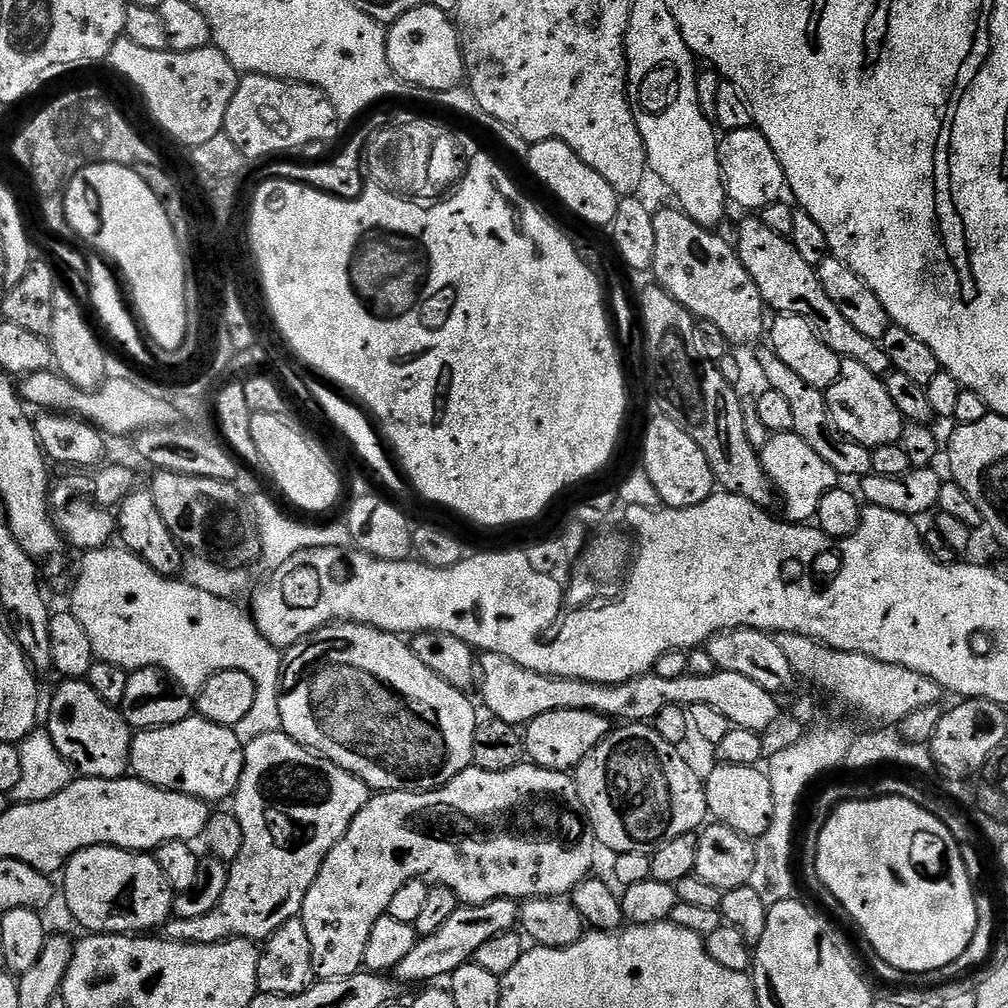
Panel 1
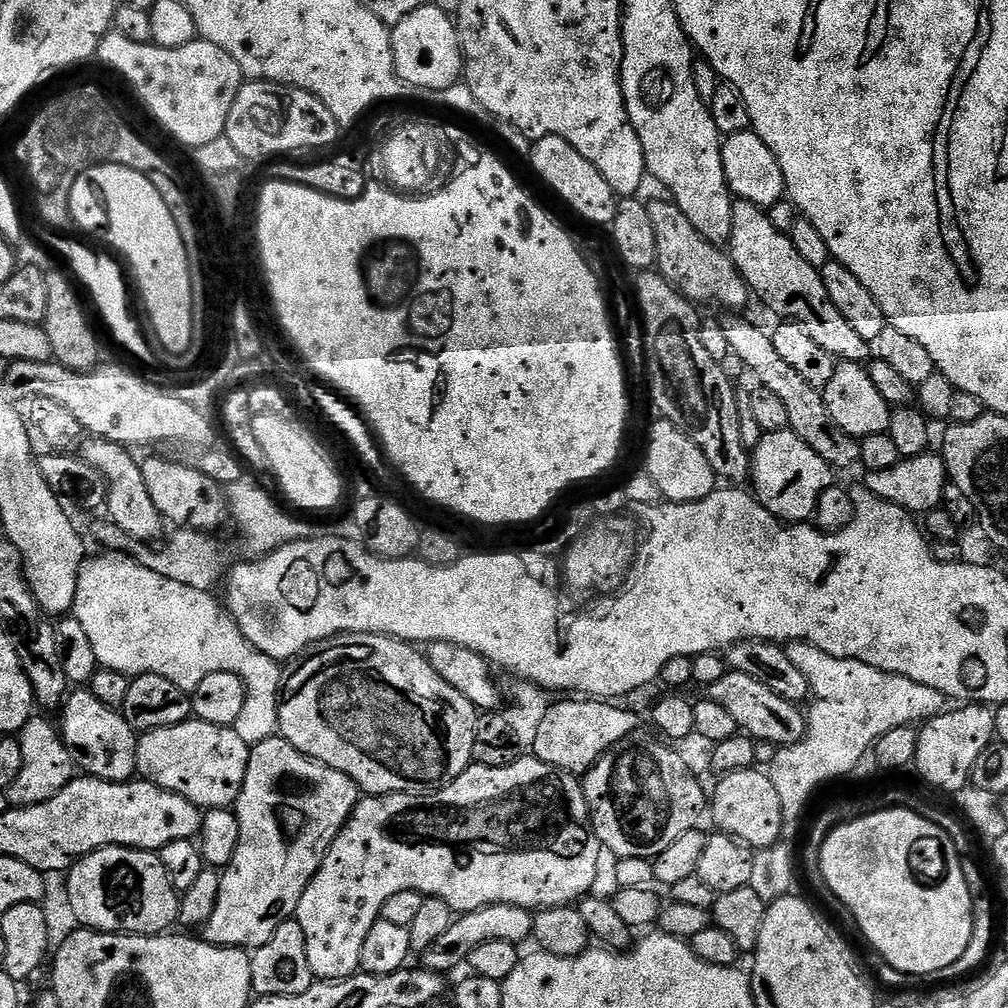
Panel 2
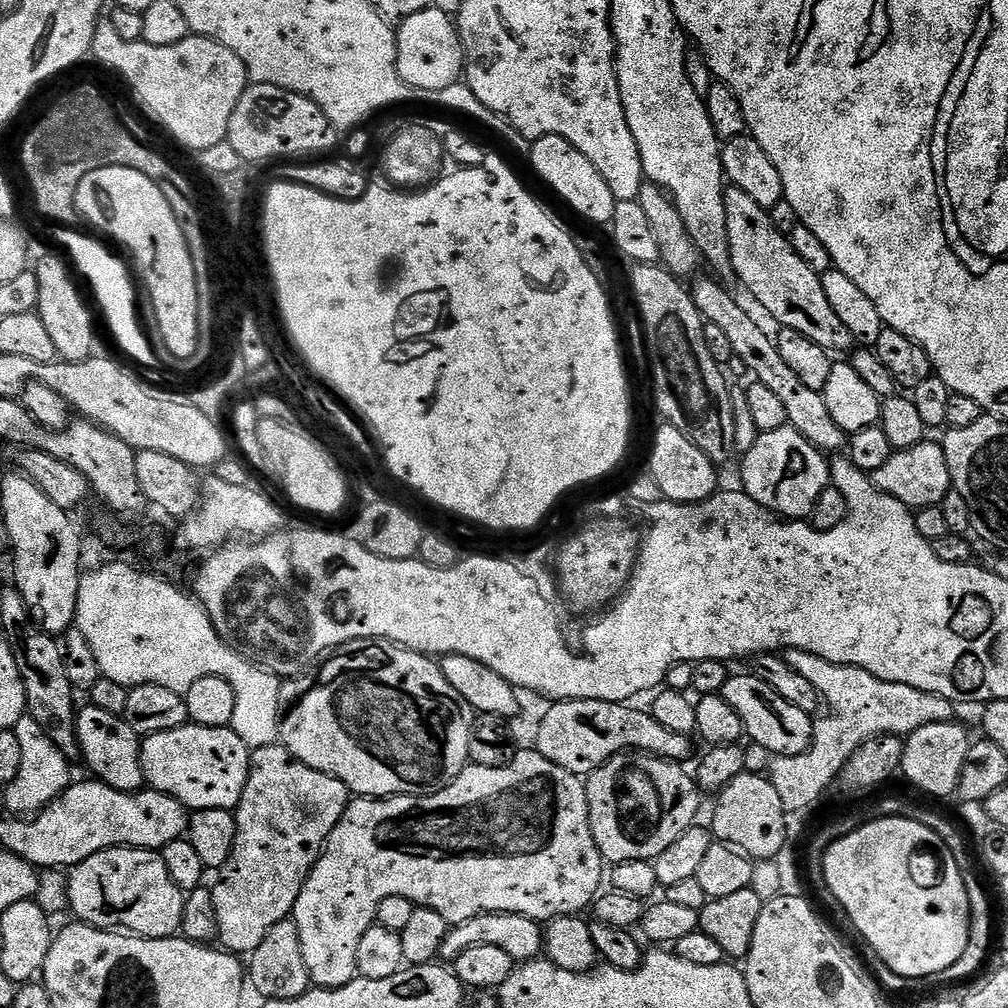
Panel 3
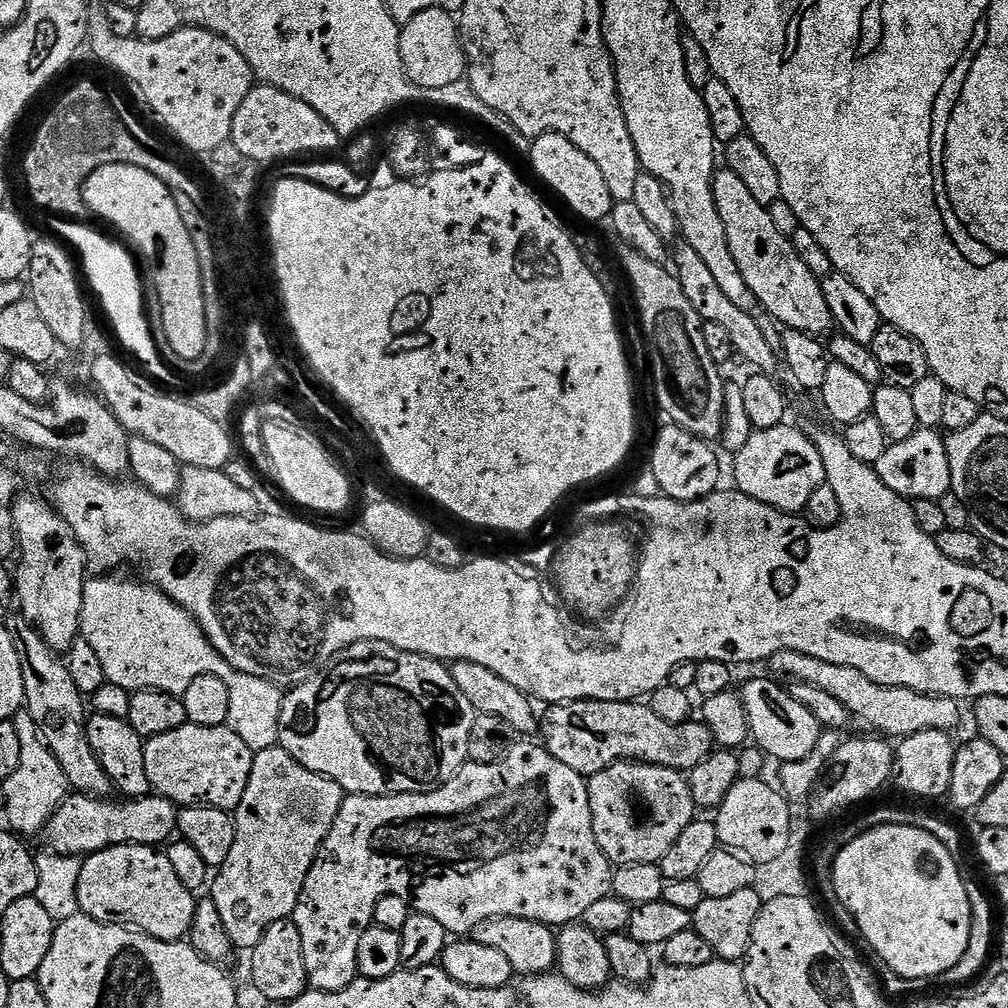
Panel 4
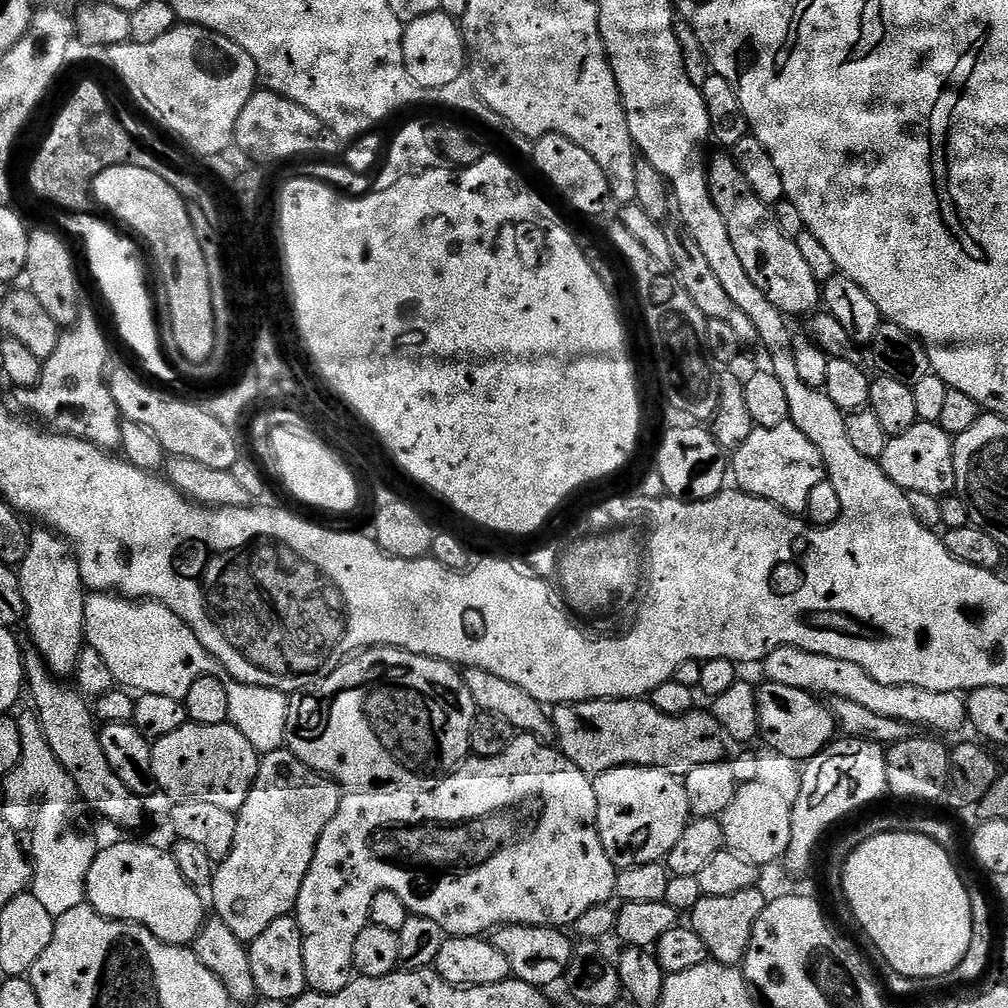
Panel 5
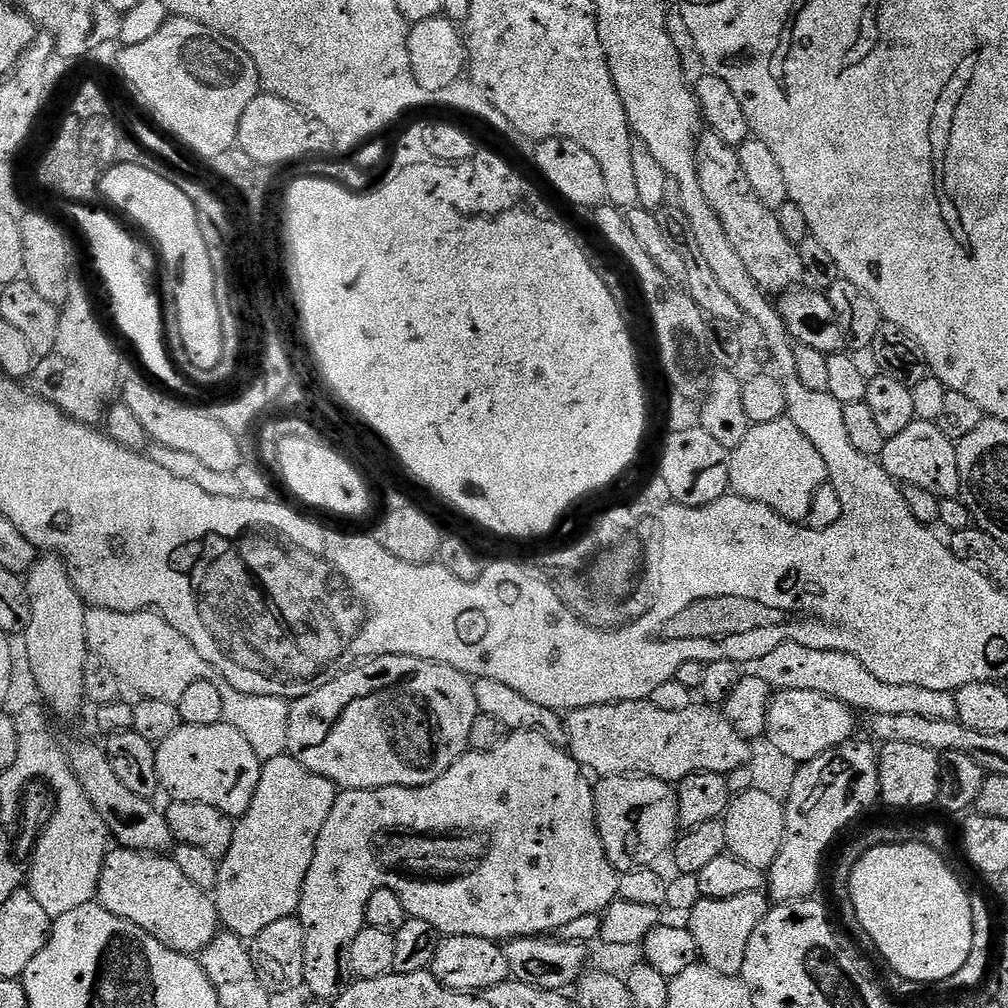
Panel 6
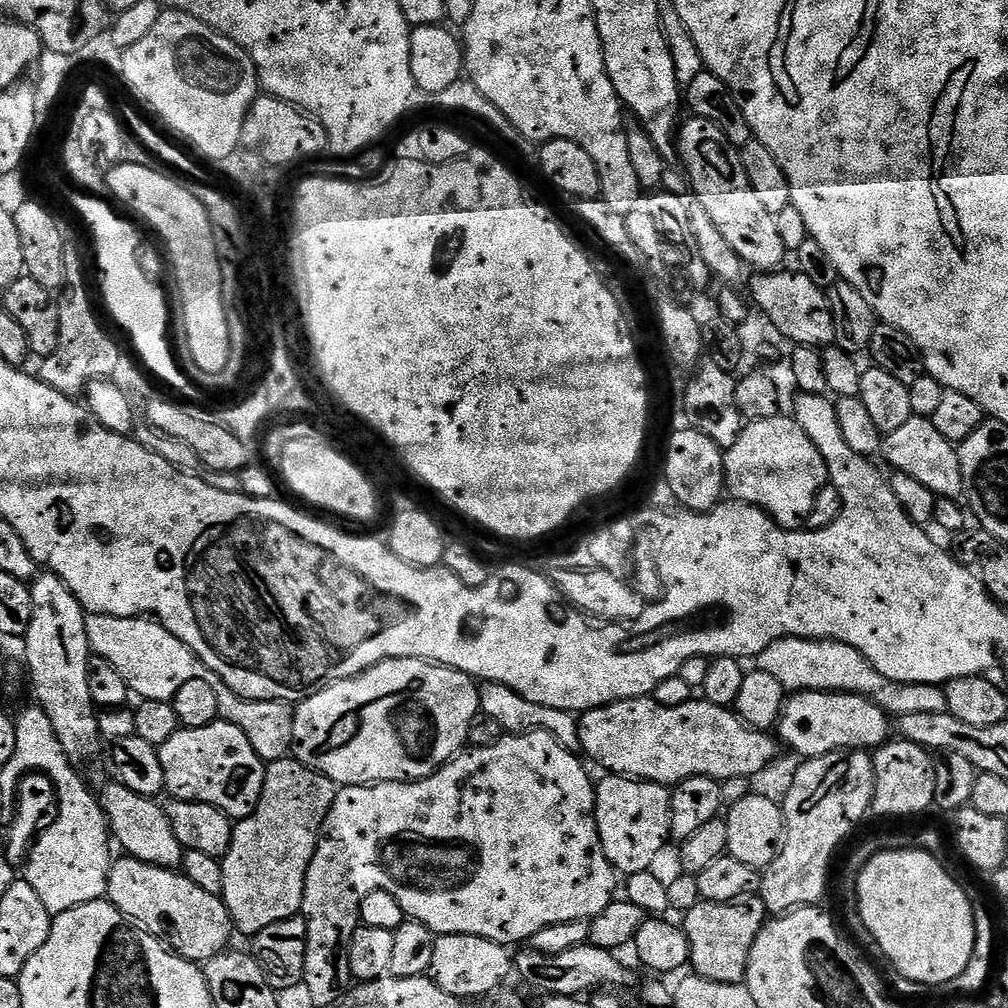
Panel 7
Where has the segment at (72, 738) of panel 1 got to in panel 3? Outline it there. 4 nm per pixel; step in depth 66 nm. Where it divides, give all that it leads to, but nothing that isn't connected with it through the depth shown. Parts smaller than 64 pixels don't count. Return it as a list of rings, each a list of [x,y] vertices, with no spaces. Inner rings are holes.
[[[91,706],[81,707],[76,714],[76,742],[80,746],[80,756],[88,763],[95,779],[109,784],[119,792],[139,792],[145,787],[140,746],[142,738],[124,721],[123,716],[106,714]]]

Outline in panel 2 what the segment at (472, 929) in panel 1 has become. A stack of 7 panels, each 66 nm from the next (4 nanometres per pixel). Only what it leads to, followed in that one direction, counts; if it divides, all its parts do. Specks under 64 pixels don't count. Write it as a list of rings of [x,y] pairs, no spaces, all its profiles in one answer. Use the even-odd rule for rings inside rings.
[[[491,904],[473,912],[457,915],[450,930],[446,930],[446,934],[442,934],[442,938],[438,938],[434,946],[422,953],[423,967],[429,972],[449,974],[448,972],[454,971],[459,964],[463,965],[468,955],[478,946],[482,946],[482,942],[501,940],[517,946],[523,945],[523,940],[532,936],[532,917],[533,913],[529,909],[513,904]]]

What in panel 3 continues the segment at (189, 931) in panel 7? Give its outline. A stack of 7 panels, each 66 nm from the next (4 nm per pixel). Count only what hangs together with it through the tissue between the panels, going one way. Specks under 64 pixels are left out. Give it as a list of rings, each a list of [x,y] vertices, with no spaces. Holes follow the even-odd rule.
[[[108,848],[86,858],[67,873],[68,908],[77,921],[92,924],[95,928],[123,930],[134,936],[145,936],[157,942],[175,937],[180,932],[185,892],[170,878],[166,862],[159,851],[151,848]]]

